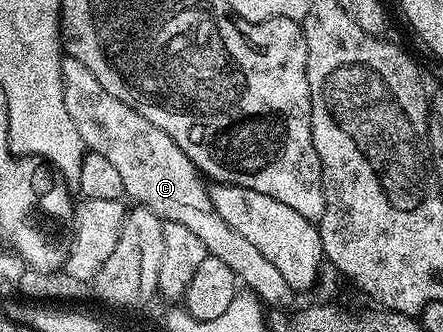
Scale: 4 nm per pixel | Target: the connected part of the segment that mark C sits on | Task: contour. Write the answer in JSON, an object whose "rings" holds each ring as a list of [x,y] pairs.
{"rings":[[[64,57],[61,81],[65,109],[81,136],[84,148],[100,153],[116,167],[124,194],[129,199],[131,197],[140,206],[149,208],[164,222],[183,224],[192,230],[201,238],[208,254],[225,261],[236,278],[268,308],[285,311],[293,307],[295,292],[285,277],[241,233],[225,225],[221,215],[213,209],[210,190],[202,174],[164,130],[106,92],[101,81],[97,81],[81,61]]]}

